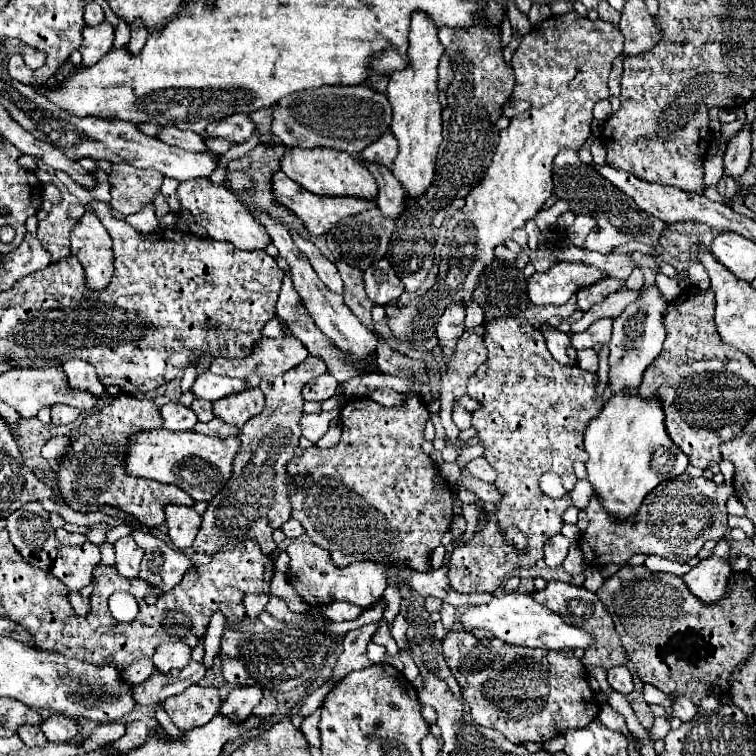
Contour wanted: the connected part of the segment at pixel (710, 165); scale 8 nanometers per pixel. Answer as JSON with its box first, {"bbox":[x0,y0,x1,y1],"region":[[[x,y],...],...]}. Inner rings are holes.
{"bbox":[704,154,724,186],"region":[[[722,154],[712,156],[710,160],[704,162],[704,186],[714,186],[718,180],[724,176],[724,166],[722,166]]]}

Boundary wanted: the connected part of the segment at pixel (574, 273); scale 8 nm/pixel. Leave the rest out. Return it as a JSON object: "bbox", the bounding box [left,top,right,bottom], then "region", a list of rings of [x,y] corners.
{"bbox":[528,264,604,306],"region":[[[554,264],[546,272],[534,272],[528,278],[528,300],[534,306],[566,304],[582,286],[604,278],[598,268],[584,264]]]}

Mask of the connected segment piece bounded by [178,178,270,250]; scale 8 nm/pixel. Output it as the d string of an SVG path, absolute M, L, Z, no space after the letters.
M194 178L194 180L180 182L178 200L182 208L192 214L196 224L206 228L208 236L214 240L232 242L240 250L258 250L270 242L270 236L266 236L266 230L254 220L250 210L238 204L238 200L234 200L234 196L230 196L230 192L222 184L218 186L212 184L210 178Z

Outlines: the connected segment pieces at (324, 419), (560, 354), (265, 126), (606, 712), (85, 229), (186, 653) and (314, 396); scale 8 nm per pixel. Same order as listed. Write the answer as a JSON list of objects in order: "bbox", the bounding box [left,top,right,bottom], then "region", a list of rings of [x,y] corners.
[{"bbox":[300,412,334,444],"region":[[[318,412],[318,414],[304,414],[300,420],[302,436],[316,444],[328,430],[328,422],[334,418],[332,412]]]},{"bbox":[540,324,576,364],"region":[[[542,324],[540,330],[544,332],[546,344],[550,354],[560,362],[560,364],[576,364],[576,350],[570,344],[570,336],[566,332],[560,332],[558,328],[550,324]]]},{"bbox":[252,108,272,142],"region":[[[262,108],[258,112],[252,112],[252,120],[256,124],[256,130],[260,132],[262,142],[270,142],[270,126],[272,126],[272,108]]]},{"bbox":[598,704,628,736],"region":[[[604,704],[604,706],[600,708],[598,718],[600,718],[600,720],[602,720],[602,724],[604,724],[604,726],[608,726],[610,730],[618,730],[618,732],[622,732],[622,734],[626,734],[626,736],[628,736],[628,728],[626,728],[624,718],[622,718],[618,712],[614,712],[608,704]]]},{"bbox":[70,212,114,290],"region":[[[86,212],[72,230],[70,242],[72,254],[82,262],[86,272],[86,284],[94,290],[106,288],[114,272],[112,260],[112,240],[92,212]]]},{"bbox":[152,642,192,674],"region":[[[166,642],[166,644],[160,644],[152,656],[152,662],[154,666],[168,674],[170,670],[178,668],[182,670],[184,666],[188,666],[188,662],[192,660],[192,648],[186,646],[184,642]]]},{"bbox":[304,372,338,402],"region":[[[324,372],[322,376],[318,376],[316,380],[310,380],[304,386],[304,400],[316,400],[316,402],[328,400],[336,394],[336,388],[338,388],[336,378],[332,374]]]}]

